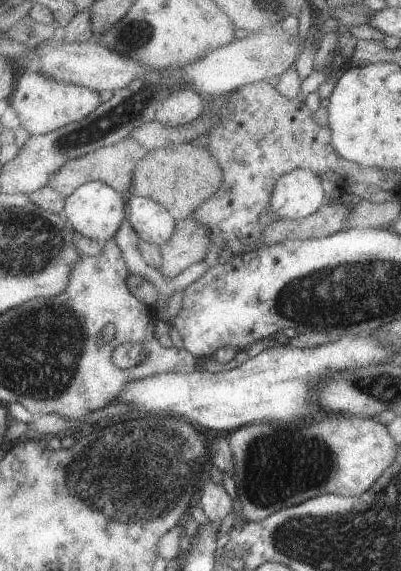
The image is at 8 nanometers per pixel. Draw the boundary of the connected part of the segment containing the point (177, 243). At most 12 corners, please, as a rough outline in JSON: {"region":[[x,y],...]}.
{"region":[[195,218],[177,220],[160,247],[166,278],[209,254],[209,230]]}

